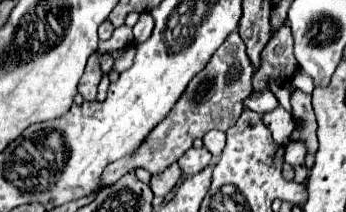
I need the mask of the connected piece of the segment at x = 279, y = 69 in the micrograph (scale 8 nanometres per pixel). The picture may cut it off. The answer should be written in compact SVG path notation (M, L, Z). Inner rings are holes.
M282 25L262 51L262 63L252 75L254 91L268 87L268 83L272 79L290 81L290 77L296 75L298 63L292 53L292 43L294 43L294 39L292 39L290 27Z

